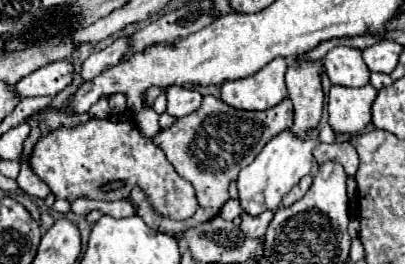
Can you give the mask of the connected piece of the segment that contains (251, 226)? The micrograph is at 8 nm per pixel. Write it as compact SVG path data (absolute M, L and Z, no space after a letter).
M264 210L256 216L252 214L242 214L242 224L240 224L240 230L250 236L250 238L262 238L266 234L266 228L270 224L274 216L274 210Z

